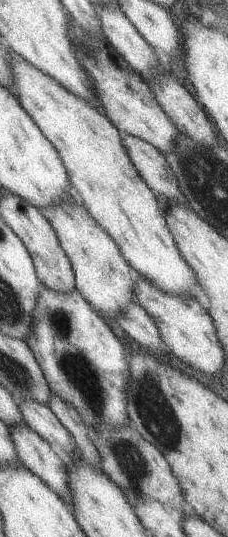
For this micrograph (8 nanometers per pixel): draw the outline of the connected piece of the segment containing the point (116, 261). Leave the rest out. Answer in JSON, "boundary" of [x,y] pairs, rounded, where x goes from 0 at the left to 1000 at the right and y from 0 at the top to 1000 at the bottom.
{"boundary":[[[263,376],[211,385],[189,393],[197,406],[246,432],[254,449],[281,471],[307,484],[316,505],[329,508],[329,538],[360,553],[425,579],[439,579],[456,596],[504,590],[579,561],[583,527],[592,525],[601,505],[588,505],[570,492],[535,479],[526,462],[509,451],[417,413],[417,408],[377,393],[373,385],[316,376]]]}

